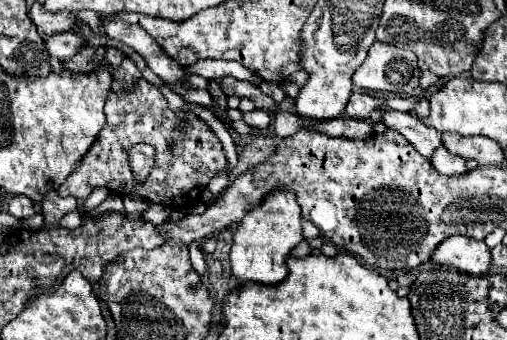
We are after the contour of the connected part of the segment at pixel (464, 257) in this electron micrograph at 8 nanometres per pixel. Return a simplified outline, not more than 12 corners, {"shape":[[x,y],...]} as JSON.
{"shape":[[450,236],[430,254],[468,274],[490,270],[484,242]]}

